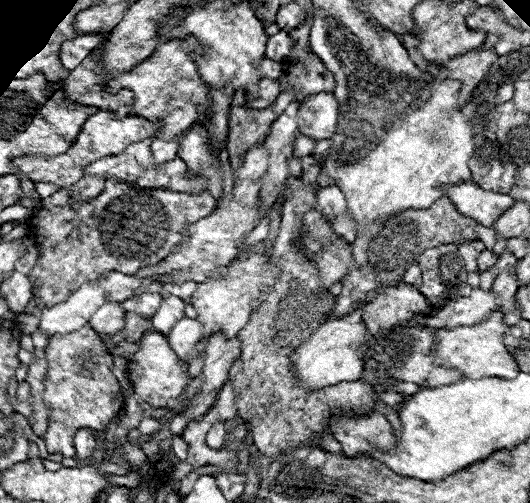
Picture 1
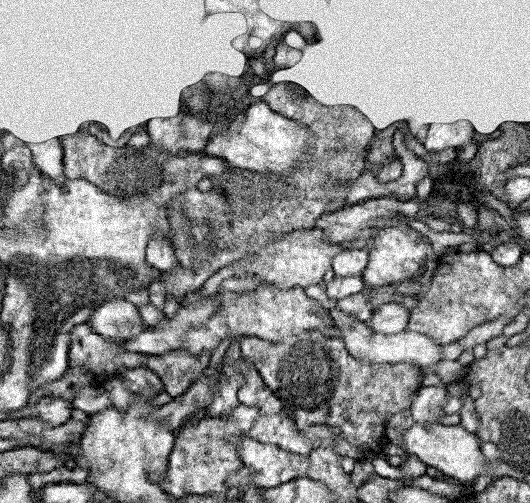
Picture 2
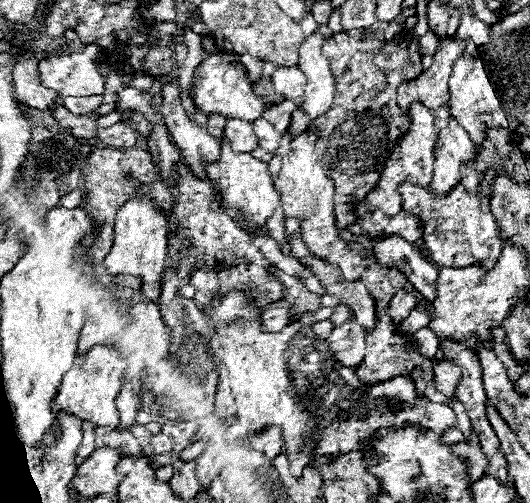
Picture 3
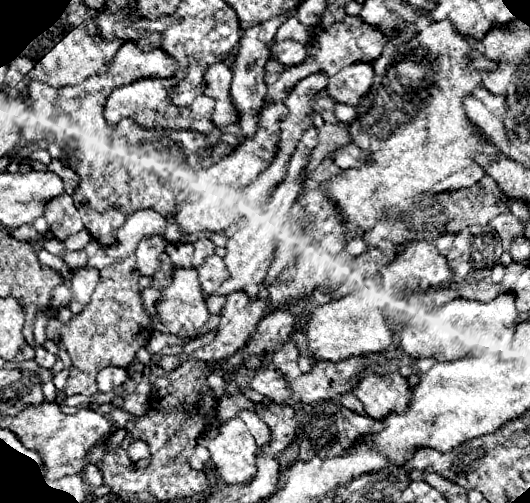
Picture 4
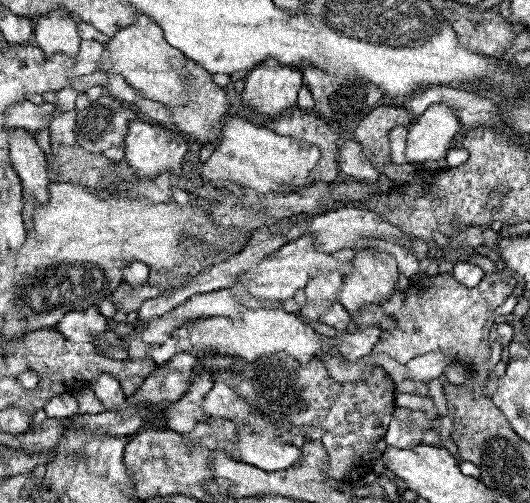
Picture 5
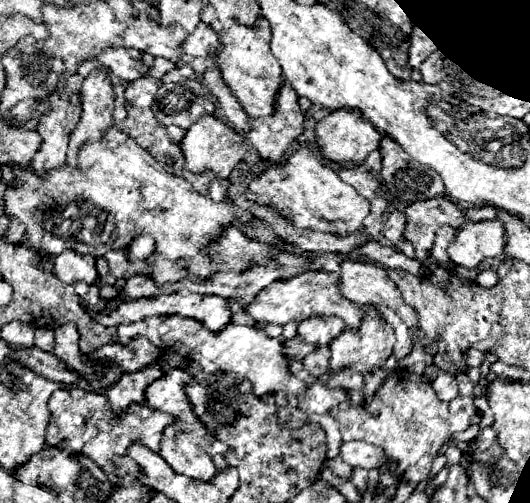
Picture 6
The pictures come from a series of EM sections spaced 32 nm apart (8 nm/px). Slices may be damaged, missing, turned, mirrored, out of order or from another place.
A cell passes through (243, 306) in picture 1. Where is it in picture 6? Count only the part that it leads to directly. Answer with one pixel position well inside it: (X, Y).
(314, 293)

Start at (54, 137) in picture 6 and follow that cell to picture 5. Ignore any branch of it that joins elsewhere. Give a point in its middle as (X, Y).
(6, 220)

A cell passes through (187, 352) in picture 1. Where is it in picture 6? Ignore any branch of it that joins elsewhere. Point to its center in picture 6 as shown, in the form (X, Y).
(316, 330)

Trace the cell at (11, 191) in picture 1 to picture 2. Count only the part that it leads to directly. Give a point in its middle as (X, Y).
(375, 493)

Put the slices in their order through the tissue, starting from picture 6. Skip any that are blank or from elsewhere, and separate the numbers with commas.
6, 5, 4, 3, 2, 1

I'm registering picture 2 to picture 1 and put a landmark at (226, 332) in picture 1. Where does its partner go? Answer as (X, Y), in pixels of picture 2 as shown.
(318, 236)

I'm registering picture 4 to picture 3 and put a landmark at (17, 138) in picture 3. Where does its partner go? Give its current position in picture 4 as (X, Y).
(322, 474)

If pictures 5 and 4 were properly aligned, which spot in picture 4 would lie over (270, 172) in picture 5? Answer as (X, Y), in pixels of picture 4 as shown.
(323, 326)

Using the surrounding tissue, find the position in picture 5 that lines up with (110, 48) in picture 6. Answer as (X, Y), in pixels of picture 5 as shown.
(17, 108)

